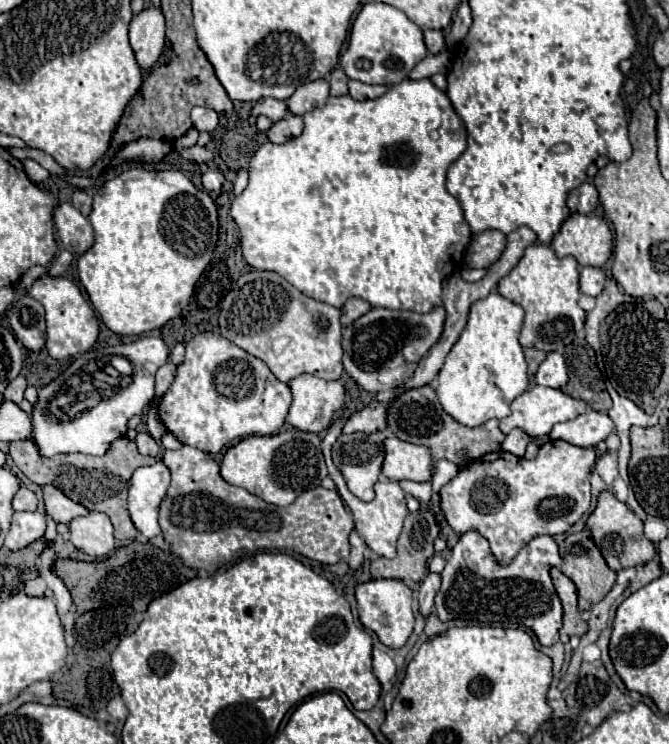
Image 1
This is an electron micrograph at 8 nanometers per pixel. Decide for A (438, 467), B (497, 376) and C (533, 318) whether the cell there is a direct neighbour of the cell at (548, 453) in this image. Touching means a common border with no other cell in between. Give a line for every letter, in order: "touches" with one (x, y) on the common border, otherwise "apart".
A: touches (448, 481)
B: apart
C: apart

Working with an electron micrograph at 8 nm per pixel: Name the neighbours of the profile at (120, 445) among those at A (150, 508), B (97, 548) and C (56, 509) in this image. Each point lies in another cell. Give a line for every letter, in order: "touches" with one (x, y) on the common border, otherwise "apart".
A: touches (127, 496)
B: touches (110, 521)
C: touches (66, 495)

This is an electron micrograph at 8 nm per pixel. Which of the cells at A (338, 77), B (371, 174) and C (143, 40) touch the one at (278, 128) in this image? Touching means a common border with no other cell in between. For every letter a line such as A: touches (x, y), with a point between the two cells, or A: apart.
A: apart
B: touches (291, 138)
C: apart

